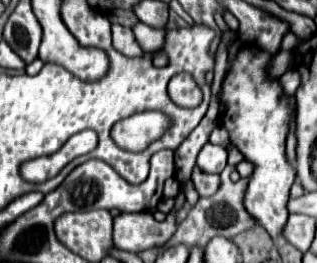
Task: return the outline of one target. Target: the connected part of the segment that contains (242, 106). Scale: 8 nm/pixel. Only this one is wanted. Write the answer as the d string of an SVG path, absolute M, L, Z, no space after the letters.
M257 46L239 50L223 84L223 100L227 102L227 112L221 118L221 124L229 130L231 144L239 148L245 160L255 166L245 190L245 210L271 234L271 238L279 238L289 216L287 202L291 184L295 180L295 168L287 162L285 156L285 138L289 132L289 118L295 102L285 98L277 80L267 80L265 64L269 60L271 54Z

